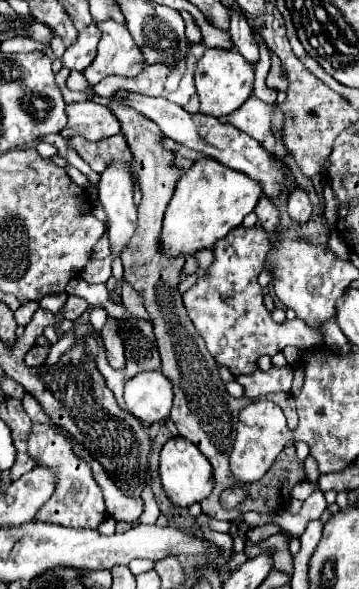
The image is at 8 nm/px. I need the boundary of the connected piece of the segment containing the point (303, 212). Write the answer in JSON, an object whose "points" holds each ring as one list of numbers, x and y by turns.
{"points":[[296,188,296,192,288,198,288,214,298,224,304,224,310,220,312,204,310,204,310,200,302,188]]}

